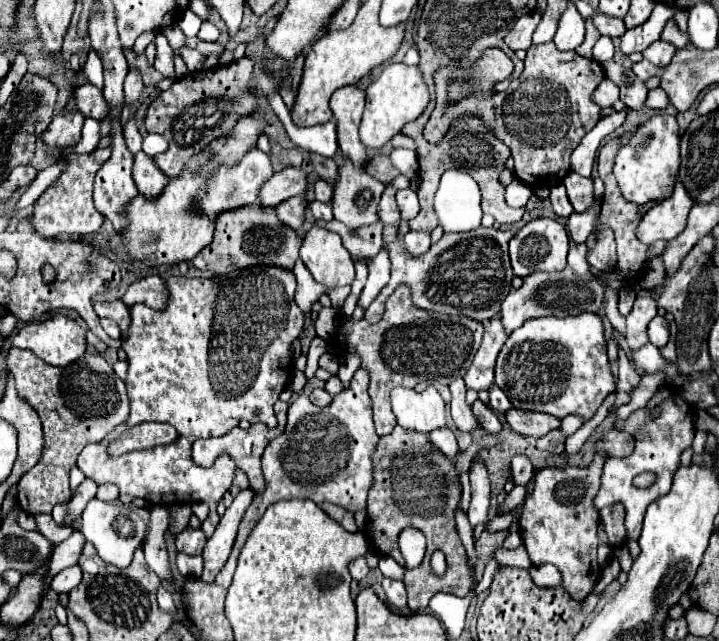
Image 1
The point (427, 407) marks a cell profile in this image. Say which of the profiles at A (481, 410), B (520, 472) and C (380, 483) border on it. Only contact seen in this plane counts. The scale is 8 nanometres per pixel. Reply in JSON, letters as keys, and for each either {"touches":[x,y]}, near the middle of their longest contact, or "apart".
{"A":"apart","B":"apart","C":{"touches":[411,430]}}

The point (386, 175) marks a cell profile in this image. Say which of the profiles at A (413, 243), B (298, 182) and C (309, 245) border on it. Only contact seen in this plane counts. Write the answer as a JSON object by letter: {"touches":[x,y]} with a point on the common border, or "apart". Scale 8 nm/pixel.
{"A":"apart","B":"apart","C":"apart"}

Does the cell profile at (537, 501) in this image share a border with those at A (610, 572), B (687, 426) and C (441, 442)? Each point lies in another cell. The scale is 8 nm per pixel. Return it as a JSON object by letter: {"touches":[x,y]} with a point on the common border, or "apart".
{"A":{"touches":[598,581]},"B":{"touches":[600,485]},"C":"apart"}

